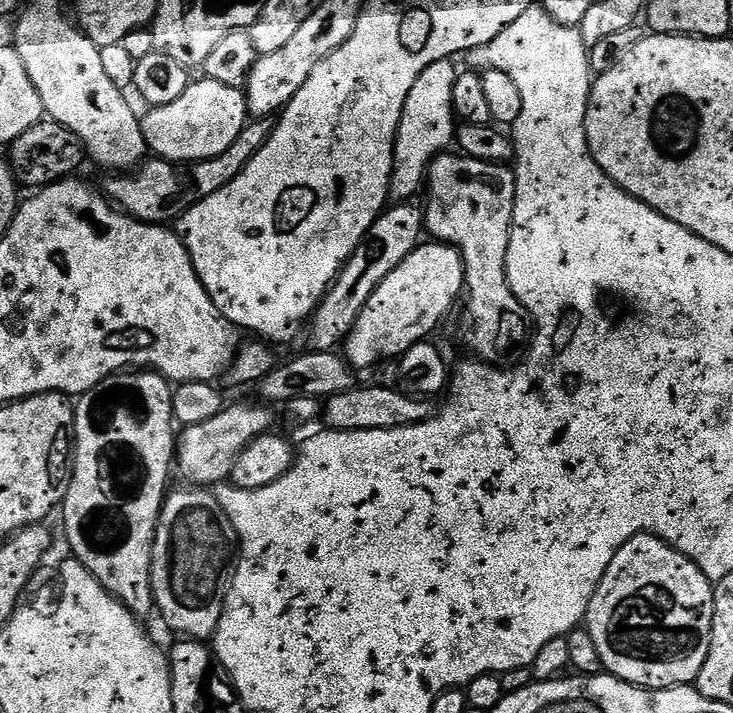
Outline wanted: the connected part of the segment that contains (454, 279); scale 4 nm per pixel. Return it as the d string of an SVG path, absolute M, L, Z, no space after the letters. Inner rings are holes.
M421 242L408 255L403 262L370 294L370 302L358 314L358 322L352 327L347 340L342 345L342 355L353 369L370 370L379 360L396 360L404 356L406 350L415 344L423 344L429 339L428 336L444 319L448 316L448 311L456 304L456 299L462 296L466 285L464 283L464 260L460 257L460 252L452 247L451 244L442 244L439 242Z

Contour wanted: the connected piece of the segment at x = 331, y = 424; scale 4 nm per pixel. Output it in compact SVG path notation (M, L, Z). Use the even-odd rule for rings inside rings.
M357 386L327 397L322 404L322 420L329 429L338 432L369 432L414 426L423 420L431 420L434 415L433 401L418 396L407 396L399 387L378 388Z

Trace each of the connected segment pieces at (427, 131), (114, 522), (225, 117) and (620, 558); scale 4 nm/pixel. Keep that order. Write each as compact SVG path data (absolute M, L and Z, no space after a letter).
M452 60L434 62L434 66L426 66L422 74L418 74L418 82L414 82L414 87L410 89L410 95L406 97L406 106L402 106L402 122L396 131L396 145L394 146L394 170L392 171L392 190L391 195L397 201L404 202L416 191L423 189L426 184L428 167L433 159L441 154L447 153L454 144L454 132L450 128L436 128L436 120L453 119L452 103L454 102L454 82L458 71L457 65L454 66Z
M125 370L115 376L107 376L98 386L89 392L84 392L75 401L74 411L74 455L70 460L70 479L68 493L64 496L62 513L64 512L64 532L68 535L68 544L72 547L71 555L86 566L86 570L104 587L111 596L125 604L137 618L148 618L153 615L154 601L152 599L152 547L156 541L156 521L160 518L160 507L164 505L164 497L169 491L168 471L173 471L174 457L178 443L177 433L172 433L174 421L172 418L172 394L174 388L159 372L151 370Z
M207 78L189 83L187 90L174 102L166 102L166 106L149 107L148 113L143 113L140 129L144 135L144 143L149 153L155 154L161 160L175 160L177 162L191 162L205 160L222 154L234 143L234 138L242 134L244 125L249 123L248 104L244 100L244 92L239 88L222 86L222 82L214 82Z
M636 536L618 554L606 570L598 590L588 607L586 627L604 663L604 672L617 676L636 688L683 688L695 685L698 674L710 654L710 638L714 626L713 581L698 570L690 558L671 548L657 536Z

